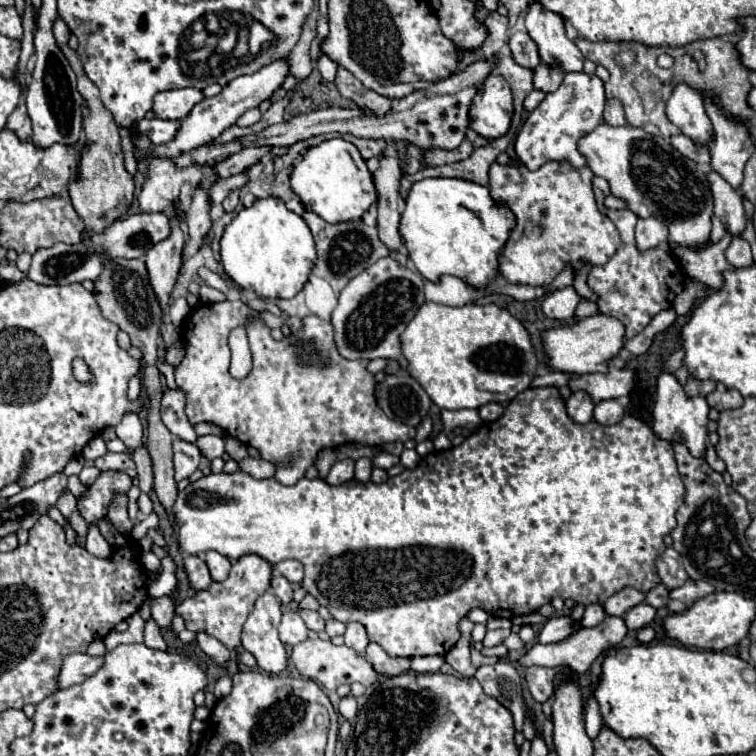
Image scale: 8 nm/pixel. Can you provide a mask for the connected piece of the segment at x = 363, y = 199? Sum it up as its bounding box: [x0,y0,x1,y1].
[291,138,377,222]

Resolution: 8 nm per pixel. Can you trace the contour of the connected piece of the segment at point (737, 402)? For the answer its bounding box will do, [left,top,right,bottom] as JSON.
[707,384,743,412]

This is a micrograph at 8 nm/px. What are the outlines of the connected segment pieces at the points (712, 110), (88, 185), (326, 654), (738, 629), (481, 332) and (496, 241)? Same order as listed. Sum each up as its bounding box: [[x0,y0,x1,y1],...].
[[705,100,755,188],[53,16,133,232],[291,638,381,690],[663,592,753,650],[401,302,539,410],[399,178,515,288]]

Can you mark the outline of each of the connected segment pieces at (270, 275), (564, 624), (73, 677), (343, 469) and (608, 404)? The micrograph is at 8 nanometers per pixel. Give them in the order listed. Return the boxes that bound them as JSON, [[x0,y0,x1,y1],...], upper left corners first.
[[221,198,317,298],[539,616,579,644],[59,654,105,688],[327,458,355,484],[593,400,625,426]]

